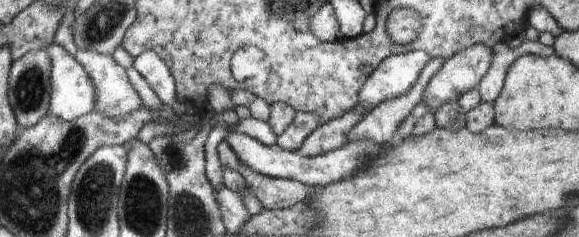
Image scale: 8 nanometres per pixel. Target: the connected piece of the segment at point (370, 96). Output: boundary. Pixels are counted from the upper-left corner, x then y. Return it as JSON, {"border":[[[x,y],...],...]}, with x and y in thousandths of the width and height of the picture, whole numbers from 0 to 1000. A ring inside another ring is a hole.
{"border":[[[729,211],[668,241],[655,266],[620,380],[618,443],[627,464],[642,468],[661,422],[703,397],[741,253],[744,236]]]}

